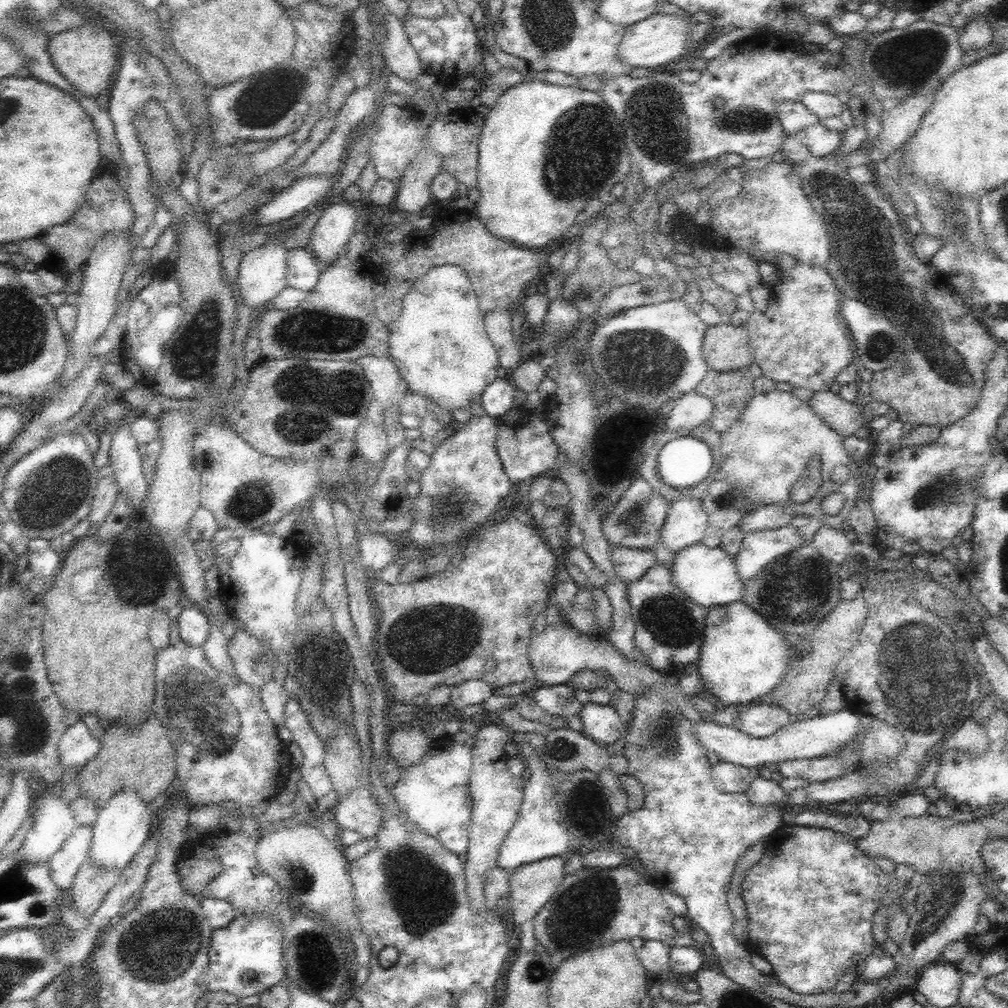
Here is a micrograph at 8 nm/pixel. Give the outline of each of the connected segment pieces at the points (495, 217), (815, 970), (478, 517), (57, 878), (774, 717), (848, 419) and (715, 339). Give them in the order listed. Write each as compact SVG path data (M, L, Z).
M543 80L518 82L504 90L485 117L479 136L477 188L480 198L475 204L478 218L494 236L518 247L540 248L550 240L560 238L576 223L579 212L586 210L588 200L600 198L602 192L610 192L614 184L627 178L631 158L622 130L624 127L618 124L614 111L607 106L600 92Z
M787 822L782 824L770 838L766 840L766 851L762 858L758 860L752 868L746 873L746 877L742 882L741 896L746 905L748 913L748 932L746 942L743 946L748 953L758 953L766 958L772 965L772 976L785 984L792 992L798 994L818 994L819 992L828 992L833 990L836 983L842 978L844 973L850 968L850 965L857 966L857 962L864 960L870 956L874 949L878 946L872 935L873 916L876 910L881 907L880 900L888 890L890 876L884 873L876 864L876 860L870 856L866 856L858 847L857 839L851 836L836 832L829 828L814 828L808 826L800 826Z
M485 415L474 416L466 427L436 442L429 464L419 479L420 491L411 499L412 522L408 532L418 549L430 550L434 544L438 547L450 540L464 540L476 534L476 524L484 526L486 518L496 517L497 506L514 486L496 452L497 438L496 420Z
M79 825L47 862L50 877L60 891L69 890L78 870L88 863L92 839L92 826Z
M752 702L748 706L739 705L735 727L745 732L747 736L766 738L785 727L791 719L793 717L780 705Z
M832 391L813 392L809 401L810 410L838 435L854 435L858 428L864 427L861 412L854 403L847 402Z
M723 319L722 323L717 326L709 326L706 330L701 353L709 368L718 372L735 371L741 368L748 369L753 362L746 326L731 324L727 319Z

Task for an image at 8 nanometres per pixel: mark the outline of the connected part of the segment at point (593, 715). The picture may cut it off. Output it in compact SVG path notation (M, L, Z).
M589 701L578 712L583 728L584 737L593 739L602 745L616 743L620 738L622 723L616 709L611 704L594 704Z

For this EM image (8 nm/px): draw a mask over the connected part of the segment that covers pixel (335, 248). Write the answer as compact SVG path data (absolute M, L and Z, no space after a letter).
M351 202L325 206L322 216L312 229L308 250L328 264L336 261L345 252L348 240L353 235L358 214Z

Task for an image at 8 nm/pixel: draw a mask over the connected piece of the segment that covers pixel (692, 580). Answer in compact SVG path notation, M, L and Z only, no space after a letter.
M700 542L676 552L675 558L672 564L674 586L694 602L708 608L730 604L742 598L744 580L738 576L734 558L730 557L722 547L710 548Z

